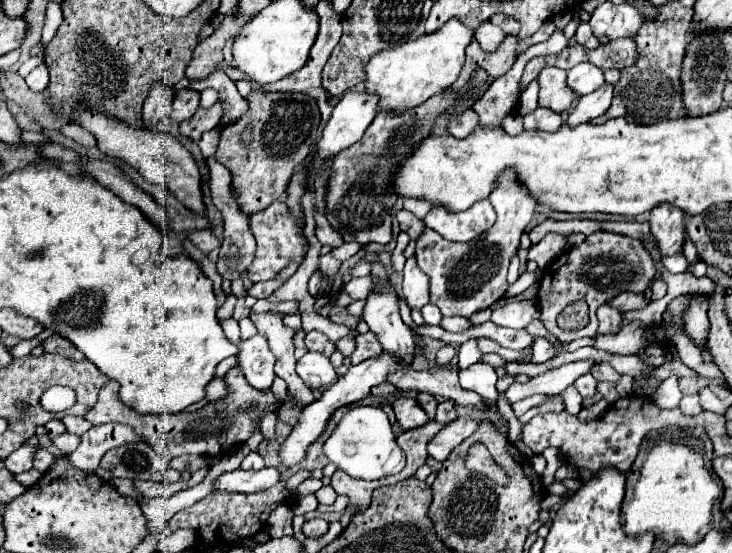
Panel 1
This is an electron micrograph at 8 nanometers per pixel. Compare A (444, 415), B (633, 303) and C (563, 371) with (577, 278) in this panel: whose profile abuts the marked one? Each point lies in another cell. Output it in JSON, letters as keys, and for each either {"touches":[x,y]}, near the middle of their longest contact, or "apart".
{"A":"apart","B":{"touches":[624,292]},"C":"apart"}

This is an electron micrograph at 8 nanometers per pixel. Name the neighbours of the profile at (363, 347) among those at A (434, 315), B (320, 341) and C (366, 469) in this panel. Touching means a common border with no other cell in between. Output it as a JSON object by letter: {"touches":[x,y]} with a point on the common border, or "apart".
{"A":"apart","B":"apart","C":"apart"}

